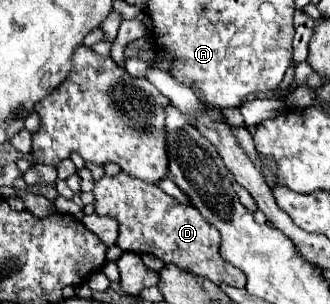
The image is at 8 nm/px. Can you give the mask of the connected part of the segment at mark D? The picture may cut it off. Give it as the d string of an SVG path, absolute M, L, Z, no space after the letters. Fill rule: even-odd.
M118 172L116 176L108 176L104 174L100 180L94 182L94 208L98 216L108 216L114 218L118 222L118 238L116 238L116 246L124 252L138 252L138 254L154 254L156 258L160 258L164 264L176 264L188 272L194 272L198 276L204 276L208 280L212 280L214 284L232 284L236 288L244 288L246 284L246 276L234 268L232 264L226 264L226 260L222 260L218 248L220 248L220 236L218 230L214 226L208 224L208 220L190 204L182 204L176 198L164 194L158 186L148 184L144 180L138 180L126 172Z

